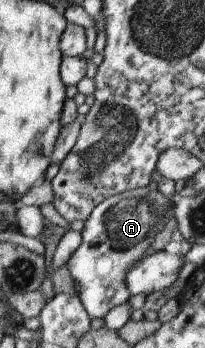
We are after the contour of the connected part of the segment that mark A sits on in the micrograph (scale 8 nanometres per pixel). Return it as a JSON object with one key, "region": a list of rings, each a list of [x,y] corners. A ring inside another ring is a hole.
{"region":[[[148,186],[124,190],[124,192],[114,194],[99,202],[83,222],[80,230],[81,243],[69,257],[66,270],[78,287],[76,295],[90,319],[102,318],[111,308],[127,302],[130,294],[126,290],[126,274],[130,272],[130,268],[136,266],[138,260],[148,256],[150,243],[154,236],[164,226],[173,224],[173,204],[170,204],[170,200],[170,195],[163,195],[156,188],[150,190]]]}

